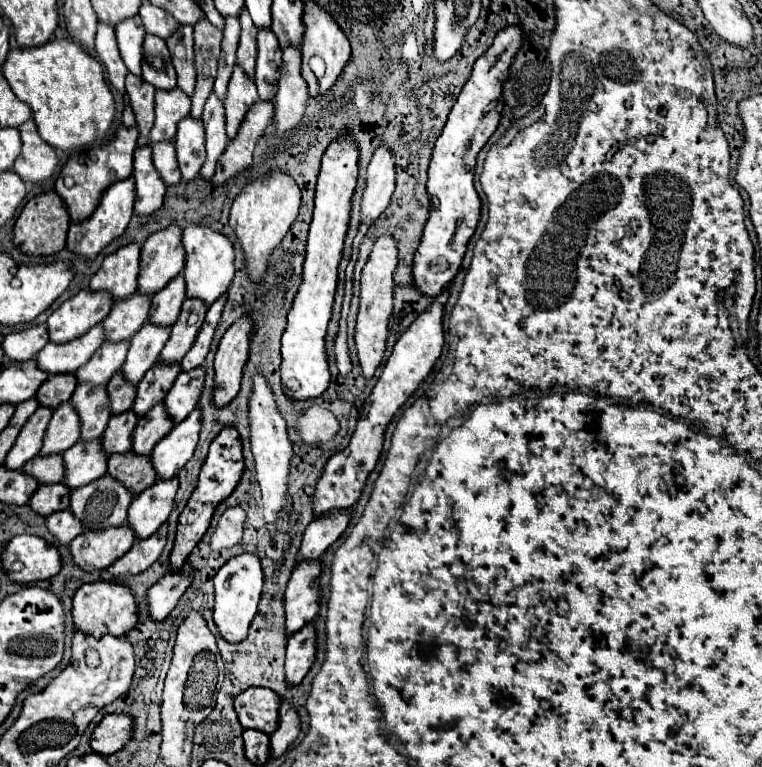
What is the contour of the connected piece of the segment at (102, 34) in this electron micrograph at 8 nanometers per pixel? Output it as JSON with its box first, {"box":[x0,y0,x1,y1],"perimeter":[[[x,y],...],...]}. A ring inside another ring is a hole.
{"box":[95,21,127,93],"perimeter":[[[99,21],[97,25],[97,35],[95,35],[95,51],[101,59],[101,63],[107,69],[109,81],[123,93],[125,91],[125,75],[127,75],[127,67],[119,55],[117,49],[117,39],[115,39],[115,31],[111,25]]]}

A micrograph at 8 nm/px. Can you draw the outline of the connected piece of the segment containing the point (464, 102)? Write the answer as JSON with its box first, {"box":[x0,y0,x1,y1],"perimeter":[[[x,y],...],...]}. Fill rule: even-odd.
{"box":[413,25,523,297],"perimeter":[[[509,25],[497,33],[493,45],[475,61],[471,77],[465,83],[457,103],[453,105],[447,125],[433,147],[433,159],[429,165],[429,181],[427,181],[427,191],[431,199],[431,217],[425,225],[423,239],[415,253],[413,263],[415,285],[419,287],[421,293],[429,297],[437,297],[453,281],[465,255],[467,241],[475,233],[477,217],[481,213],[481,201],[473,185],[475,159],[499,125],[501,111],[505,107],[503,85],[509,77],[509,67],[521,43],[523,31],[519,25]]]}

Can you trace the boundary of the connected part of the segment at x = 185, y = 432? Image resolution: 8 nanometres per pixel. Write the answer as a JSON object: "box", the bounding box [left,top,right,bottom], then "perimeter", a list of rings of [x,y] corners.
{"box":[151,409,201,477],"perimeter":[[[193,409],[183,421],[155,445],[151,459],[159,477],[175,477],[179,469],[193,457],[201,429],[201,409]]]}

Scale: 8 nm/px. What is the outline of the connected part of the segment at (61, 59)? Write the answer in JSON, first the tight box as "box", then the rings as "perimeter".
{"box":[1,39,115,151],"perimeter":[[[51,39],[39,47],[11,49],[1,73],[13,93],[31,107],[41,137],[55,149],[77,151],[99,145],[113,123],[115,103],[101,63],[71,39]]]}

